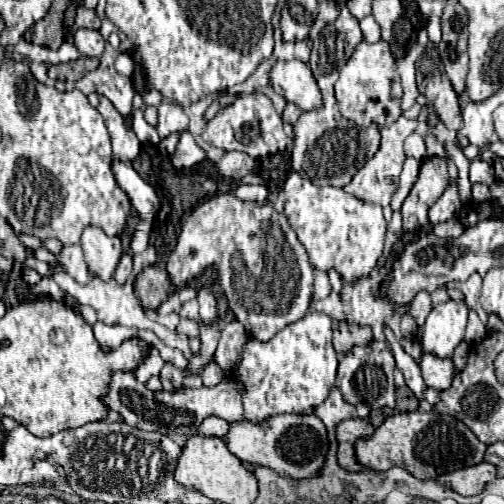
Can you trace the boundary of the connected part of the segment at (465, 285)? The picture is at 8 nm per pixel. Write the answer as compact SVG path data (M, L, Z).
M471 274L465 282L459 282L459 290L465 294L465 304L475 310L483 324L487 324L487 312L479 306L479 294L481 294L481 276Z

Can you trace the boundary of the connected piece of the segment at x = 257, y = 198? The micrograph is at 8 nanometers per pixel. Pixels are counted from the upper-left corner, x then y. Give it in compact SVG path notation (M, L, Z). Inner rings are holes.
M241 184L239 188L235 188L233 192L237 198L247 200L247 202L267 202L271 200L271 190L267 186L249 186L249 184Z

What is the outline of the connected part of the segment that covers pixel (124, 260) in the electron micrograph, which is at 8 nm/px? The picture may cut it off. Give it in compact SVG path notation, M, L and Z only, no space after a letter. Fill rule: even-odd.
M123 254L113 278L115 278L115 280L119 280L119 284L123 284L123 282L127 280L127 276L129 276L131 268L133 268L133 256L131 256L131 254Z

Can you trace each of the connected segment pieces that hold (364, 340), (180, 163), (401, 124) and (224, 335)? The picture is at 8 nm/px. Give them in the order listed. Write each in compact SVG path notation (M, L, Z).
M341 322L333 330L333 346L339 356L349 352L353 346L364 346L372 340L372 331L368 326L351 326L347 322Z
M185 130L177 142L177 148L171 156L171 162L173 166L179 170L179 168L191 168L195 164L199 164L201 160L205 160L205 152L195 144L193 136Z
M401 116L399 120L395 120L393 124L381 129L381 148L379 152L353 176L353 180L345 186L347 192L359 196L361 200L371 200L371 202L377 202L381 206L387 206L393 198L393 194L397 192L397 184L399 184L399 174L401 174L401 168L403 168L403 162L405 162L405 152L403 152L403 142L409 134L421 134L421 138L427 138L429 134L433 134L437 138L439 144L453 144L455 142L455 132L447 130L445 124L441 120L437 120L435 124L429 124L427 120L407 120L405 116Z
M237 320L223 324L217 352L215 352L215 362L223 372L231 372L231 368L235 368L247 340L249 335Z

